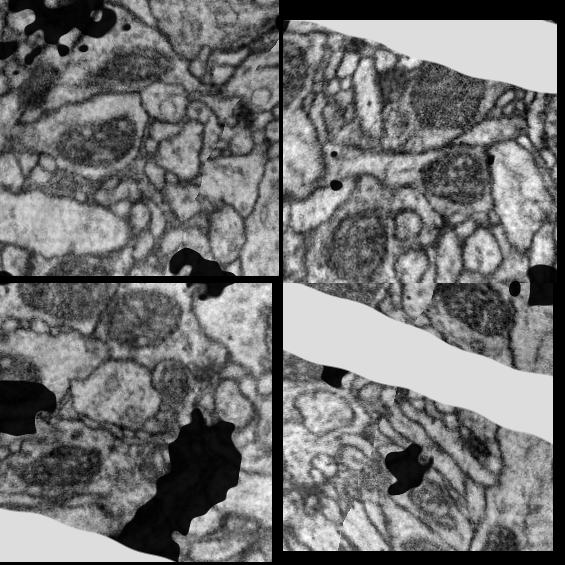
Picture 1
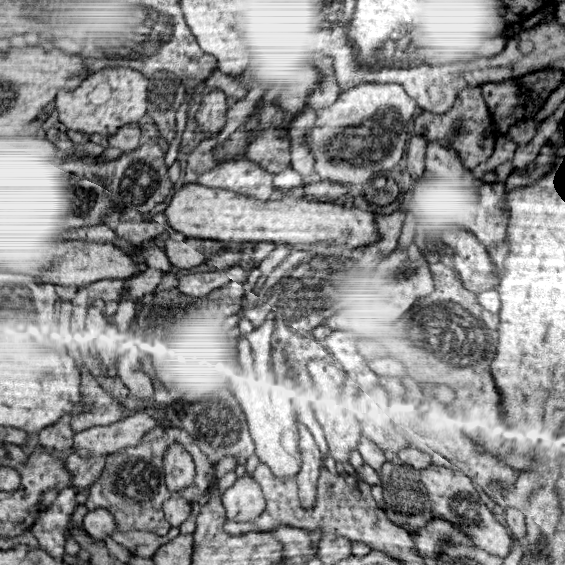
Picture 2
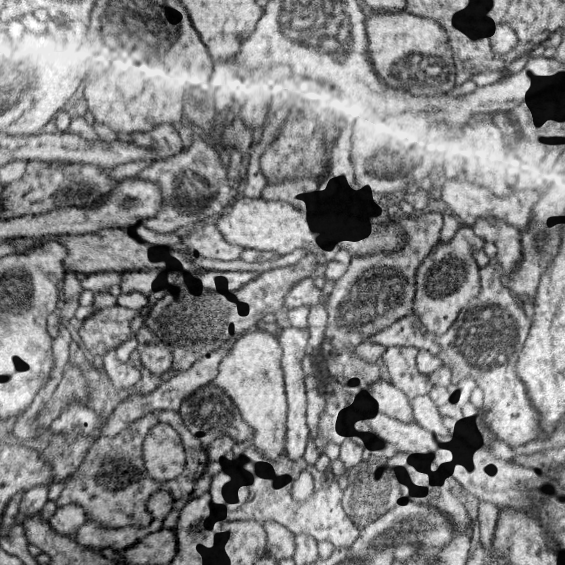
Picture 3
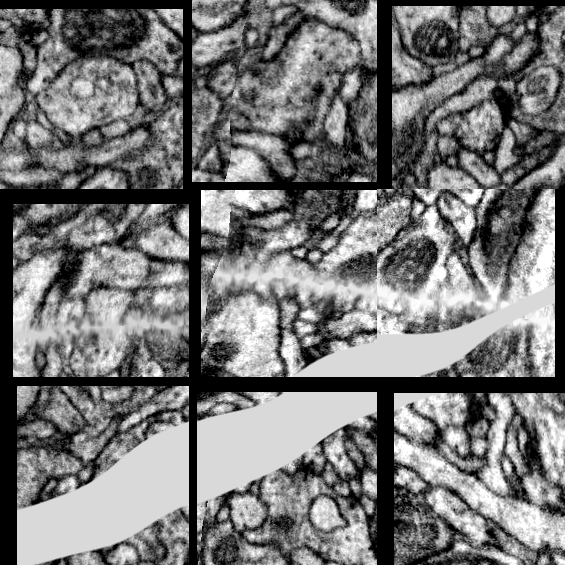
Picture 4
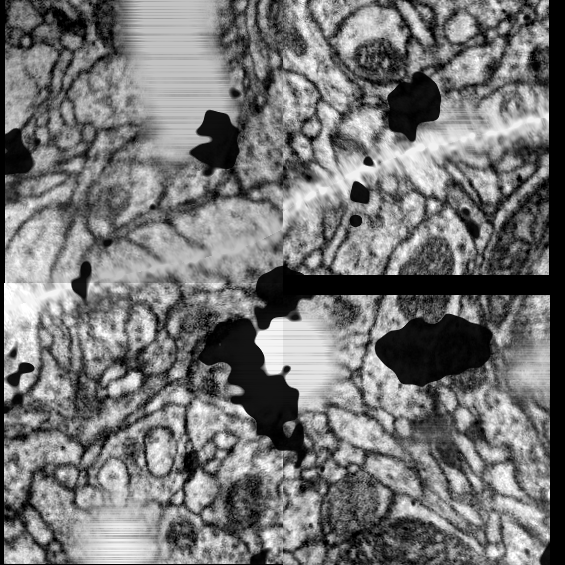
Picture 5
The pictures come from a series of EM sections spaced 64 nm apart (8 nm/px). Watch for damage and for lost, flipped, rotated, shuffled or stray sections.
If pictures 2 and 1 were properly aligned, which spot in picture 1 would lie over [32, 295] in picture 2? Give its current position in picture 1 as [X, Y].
[301, 45]

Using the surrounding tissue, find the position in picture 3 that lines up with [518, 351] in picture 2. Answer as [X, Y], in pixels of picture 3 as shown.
[539, 348]

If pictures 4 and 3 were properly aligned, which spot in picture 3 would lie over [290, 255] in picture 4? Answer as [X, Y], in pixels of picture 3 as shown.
[313, 283]

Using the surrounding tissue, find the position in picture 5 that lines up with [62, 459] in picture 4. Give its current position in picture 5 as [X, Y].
[58, 451]

